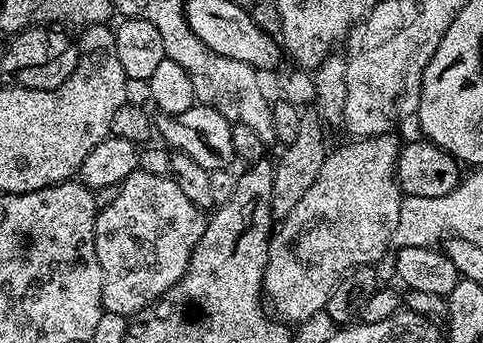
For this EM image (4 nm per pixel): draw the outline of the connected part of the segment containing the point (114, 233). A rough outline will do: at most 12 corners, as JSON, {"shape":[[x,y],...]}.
{"shape":[[129,174],[95,219],[104,310],[186,271],[207,222],[170,176]]}

